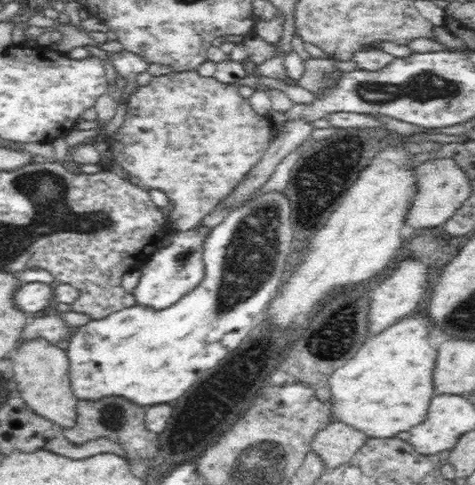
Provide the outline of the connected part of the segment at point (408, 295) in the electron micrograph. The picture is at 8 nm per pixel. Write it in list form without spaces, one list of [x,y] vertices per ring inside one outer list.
[[[410,256],[410,260],[404,260],[400,270],[394,270],[390,278],[386,278],[380,286],[376,286],[370,292],[370,310],[368,310],[368,330],[372,334],[380,334],[382,330],[390,328],[400,319],[408,316],[410,312],[418,311],[420,300],[424,297],[424,292],[428,289],[428,266],[425,259],[416,260]]]

